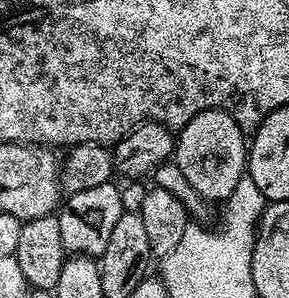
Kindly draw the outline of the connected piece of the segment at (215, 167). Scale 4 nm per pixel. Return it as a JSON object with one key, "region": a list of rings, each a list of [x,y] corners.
{"region":[[[201,111],[177,132],[172,161],[180,169],[180,173],[184,173],[184,177],[188,177],[188,185],[192,185],[192,189],[196,189],[196,193],[200,193],[203,199],[225,201],[230,198],[232,189],[236,189],[236,185],[240,185],[240,181],[248,171],[248,147],[246,151],[245,138],[247,139],[247,136],[241,125],[227,111]]]}

